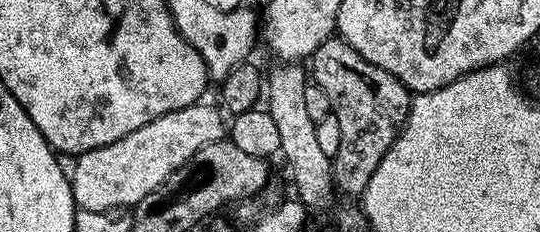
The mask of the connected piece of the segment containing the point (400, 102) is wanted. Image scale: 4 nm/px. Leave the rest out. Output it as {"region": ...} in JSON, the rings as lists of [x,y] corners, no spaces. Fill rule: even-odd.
{"region":[[[333,35],[314,51],[310,58],[310,77],[330,99],[333,115],[338,119],[342,140],[338,155],[332,158],[332,184],[350,196],[359,198],[370,183],[378,163],[396,142],[412,106],[413,94],[390,71],[362,59],[354,47]]]}

